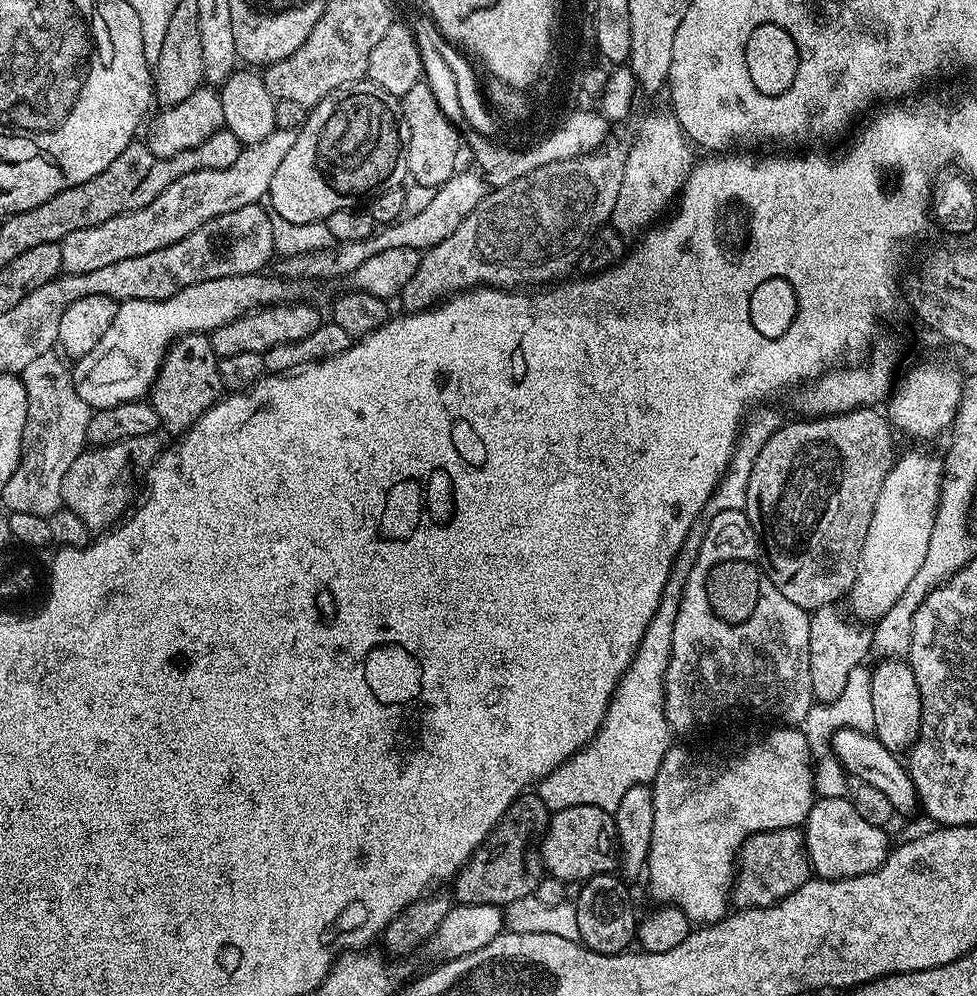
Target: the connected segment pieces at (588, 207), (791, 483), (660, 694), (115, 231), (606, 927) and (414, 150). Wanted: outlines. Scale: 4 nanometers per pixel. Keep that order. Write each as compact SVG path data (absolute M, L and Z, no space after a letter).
M608 142L603 145L602 150L588 152L585 156L575 156L574 158L566 158L562 162L550 162L546 166L538 166L538 170L530 170L530 174L522 174L522 178L518 178L514 182L510 182L501 188L492 188L483 200L479 200L474 206L474 210L467 218L461 222L456 230L448 238L442 238L442 242L438 242L433 248L427 249L423 253L424 256L415 261L412 273L410 274L410 282L406 282L406 286L402 286L402 290L398 294L398 301L405 313L423 312L424 309L433 307L450 296L456 295L458 292L466 292L469 288L502 288L505 290L524 290L529 286L548 286L553 282L560 282L569 275L568 272L573 267L579 265L581 256L584 255L592 236L598 229L605 227L611 221L612 211L614 210L614 202L618 202L618 189L622 186L622 174L626 166L626 158L628 157L629 145L612 144Z
M869 406L856 408L852 412L842 412L839 416L803 418L804 420L796 420L793 424L781 423L776 433L766 442L766 446L758 450L758 458L754 458L754 470L750 470L750 482L748 483L747 507L756 508L757 514L760 515L758 532L762 537L762 552L766 557L772 581L776 583L778 590L782 590L782 594L786 594L786 598L790 598L790 602L794 602L794 606L805 610L827 608L843 601L852 591L852 584L856 581L858 574L862 546L866 542L866 530L870 530L870 518L874 518L874 502L878 502L882 482L886 482L886 474L892 469L894 463L894 455L892 456L894 428L887 415L883 411L875 412L876 410L875 407Z
M689 535L683 552L677 556L672 566L672 577L664 587L664 597L660 599L648 629L642 634L642 642L631 666L616 684L596 737L539 781L538 795L552 812L589 804L614 814L618 810L618 802L622 802L622 794L626 794L630 786L651 785L656 779L662 758L674 744L674 733L664 716L664 675L674 642L674 618L678 614L684 581L688 579L688 571L692 569L700 542L699 535Z
M278 126L262 142L241 147L240 157L234 166L226 166L226 170L198 170L194 174L186 174L170 182L170 186L166 186L166 190L162 190L150 206L142 206L109 218L98 226L66 234L66 238L59 243L63 271L67 274L86 274L101 266L111 266L113 262L122 262L122 258L154 254L154 250L162 250L186 238L186 234L194 234L194 230L215 216L242 210L242 206L260 204L268 195L268 187L278 166L282 166L282 158L290 154L296 134L295 127Z
M613 873L594 875L583 881L578 898L574 900L578 922L579 943L594 953L616 955L631 947L638 927L638 914L625 886Z
M423 78L412 89L406 90L406 94L399 97L399 102L404 129L408 135L407 179L413 184L421 184L433 189L441 188L458 170L459 164L456 163L460 160L460 152L462 153L461 129L452 124L443 114L437 99L434 98L433 91Z

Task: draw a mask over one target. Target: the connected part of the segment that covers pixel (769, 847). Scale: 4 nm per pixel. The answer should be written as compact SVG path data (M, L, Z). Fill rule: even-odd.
M779 828L774 831L759 832L746 840L738 853L738 867L735 869L735 883L731 899L737 909L765 908L776 904L782 898L794 894L813 875L812 863L808 860L804 833L800 828Z

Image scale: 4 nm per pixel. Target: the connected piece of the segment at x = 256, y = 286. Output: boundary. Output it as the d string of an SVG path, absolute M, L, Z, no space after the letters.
M253 274L250 276L227 276L217 280L207 280L186 286L165 300L126 300L117 307L114 322L106 329L106 334L98 338L98 346L90 350L82 359L75 361L71 369L72 381L76 384L78 398L86 402L89 408L113 408L131 400L144 400L152 391L152 383L160 363L170 345L185 332L210 334L218 326L234 318L255 312L261 306L281 303L285 281L275 274Z

